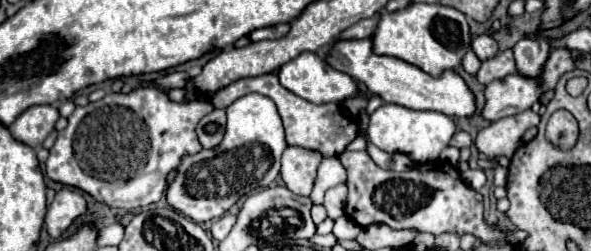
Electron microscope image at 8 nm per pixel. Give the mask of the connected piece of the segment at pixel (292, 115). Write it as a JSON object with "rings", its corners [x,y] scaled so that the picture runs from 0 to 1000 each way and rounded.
{"rings":[[[452,291],[452,299],[438,299],[438,307],[415,307],[415,315],[401,315],[394,323],[387,347],[371,355],[367,371],[343,386],[340,363],[330,363],[333,394],[347,394],[350,410],[357,410],[364,434],[381,434],[387,426],[398,394],[418,378],[418,371],[442,371],[462,394],[462,410],[469,418],[469,442],[479,474],[479,506],[482,506],[482,554],[486,578],[503,578],[503,586],[516,586],[526,602],[540,602],[547,625],[574,625],[587,578],[611,530],[607,498],[601,474],[587,474],[577,442],[574,410],[547,410],[547,418],[533,418],[523,410],[509,386],[503,386],[499,371],[492,371],[489,355],[482,355],[465,291]]]}

